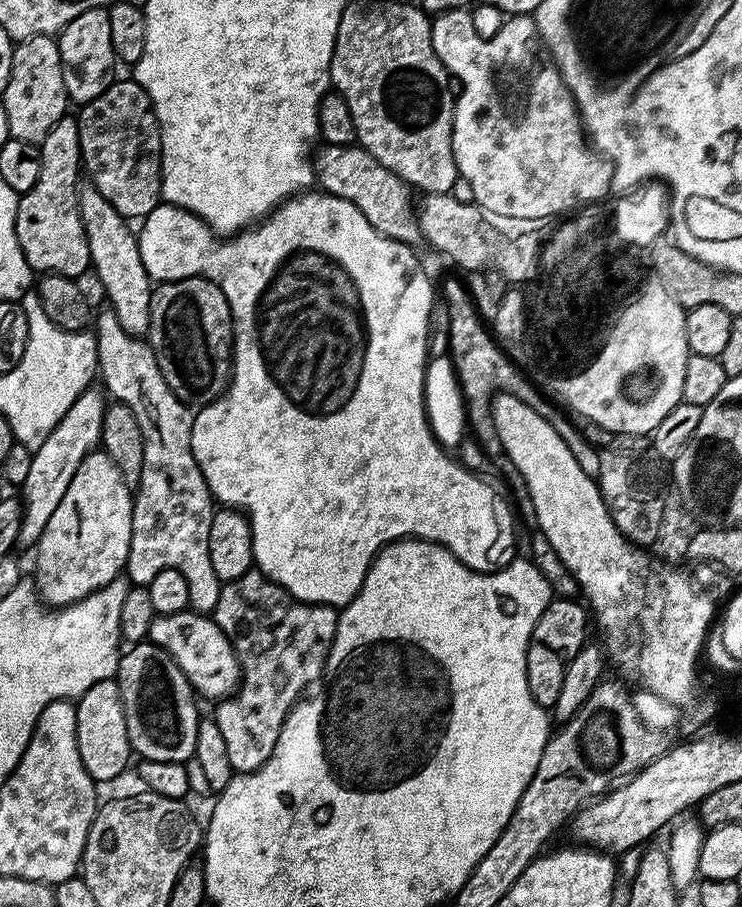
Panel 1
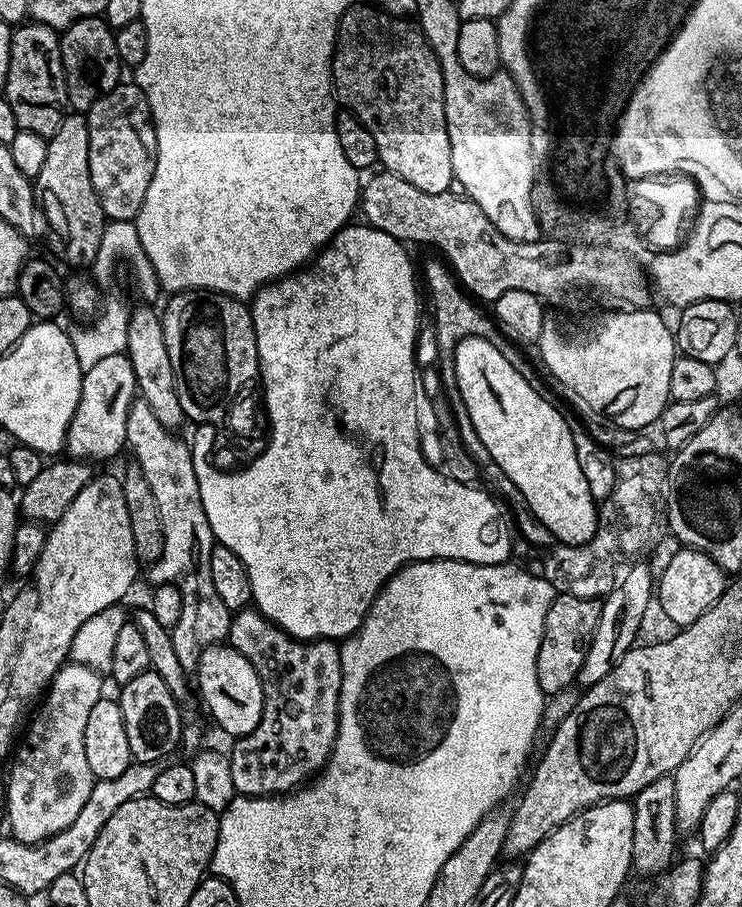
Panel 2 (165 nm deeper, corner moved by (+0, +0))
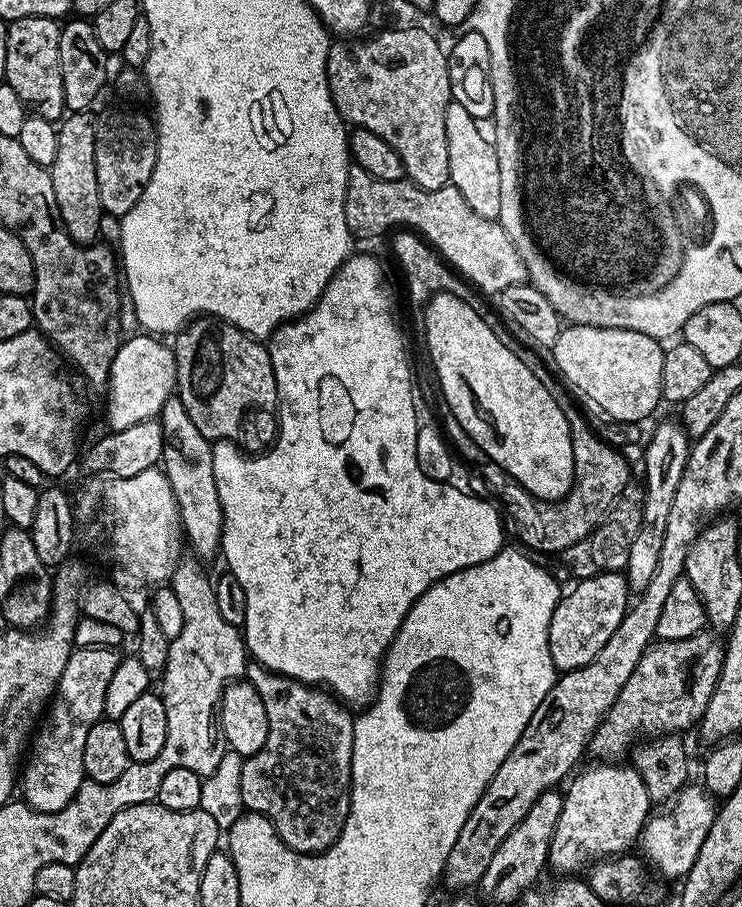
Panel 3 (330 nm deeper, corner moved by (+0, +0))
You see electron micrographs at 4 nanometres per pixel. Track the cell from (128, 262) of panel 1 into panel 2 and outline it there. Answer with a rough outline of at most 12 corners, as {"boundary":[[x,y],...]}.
{"boundary":[[131,309],[126,355],[139,399],[173,430],[186,424],[161,313]]}

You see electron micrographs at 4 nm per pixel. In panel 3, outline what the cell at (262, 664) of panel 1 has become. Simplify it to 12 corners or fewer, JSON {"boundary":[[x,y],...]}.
{"boundary":[[252,662],[266,746],[243,807],[290,850],[338,842],[354,716],[331,691]]}

